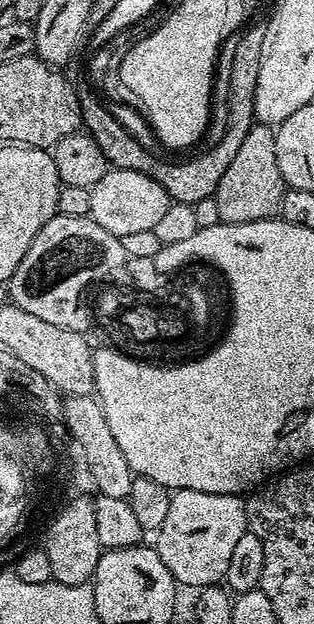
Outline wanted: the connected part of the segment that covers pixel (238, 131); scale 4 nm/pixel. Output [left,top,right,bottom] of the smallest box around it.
[77,24,265,206]

